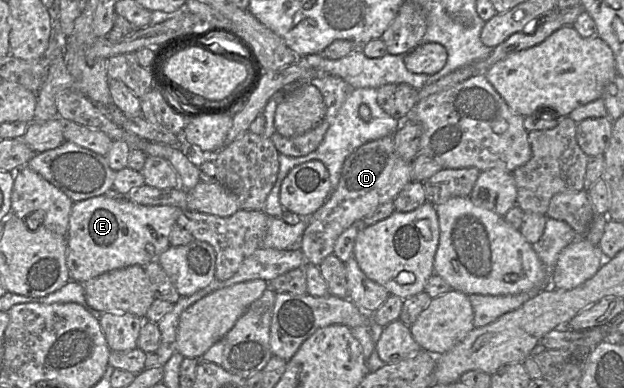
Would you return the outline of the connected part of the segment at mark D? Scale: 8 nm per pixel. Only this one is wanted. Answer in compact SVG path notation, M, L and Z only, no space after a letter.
M393 136L370 141L357 148L343 163L337 187L324 204L307 218L300 249L306 263L319 266L330 254L337 238L354 222L373 213L380 205L393 202L410 183L411 162L403 160L395 151Z

